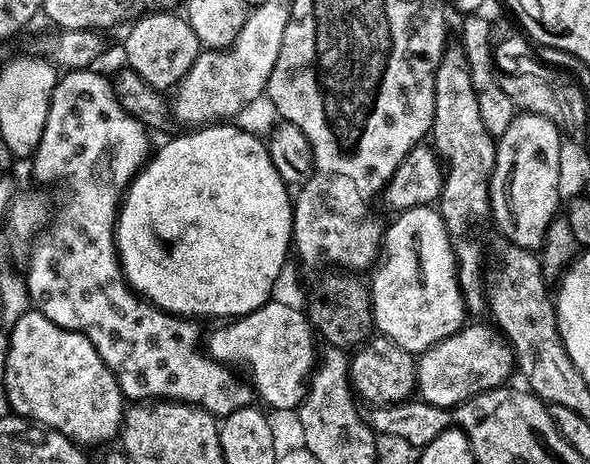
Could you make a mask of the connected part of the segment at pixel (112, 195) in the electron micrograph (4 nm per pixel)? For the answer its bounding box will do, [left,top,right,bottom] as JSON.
[24,68,256,418]

